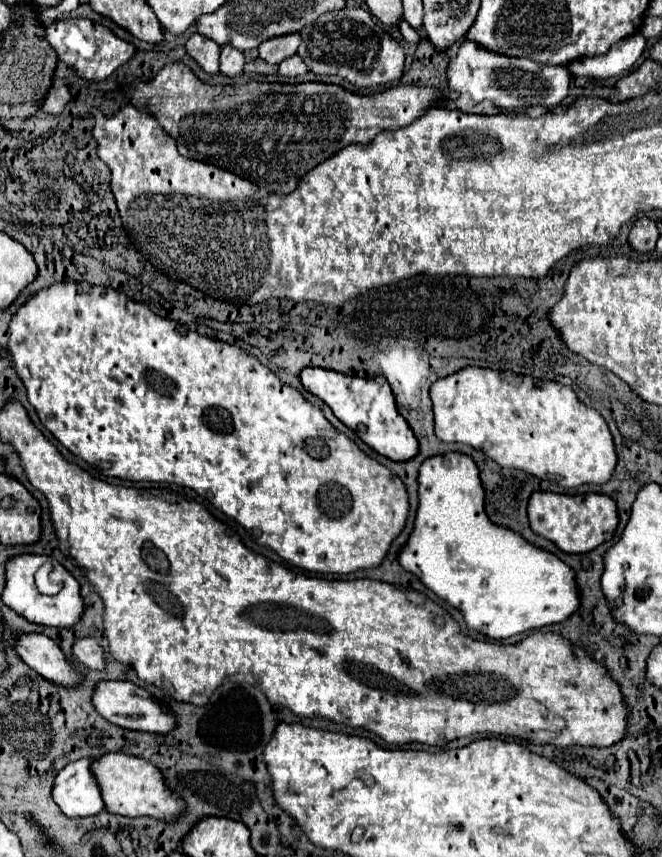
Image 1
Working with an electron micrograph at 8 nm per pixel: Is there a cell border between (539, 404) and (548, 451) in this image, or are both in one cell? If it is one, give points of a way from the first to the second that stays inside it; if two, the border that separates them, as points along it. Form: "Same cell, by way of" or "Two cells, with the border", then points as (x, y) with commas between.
Same cell, by way of (534, 427)

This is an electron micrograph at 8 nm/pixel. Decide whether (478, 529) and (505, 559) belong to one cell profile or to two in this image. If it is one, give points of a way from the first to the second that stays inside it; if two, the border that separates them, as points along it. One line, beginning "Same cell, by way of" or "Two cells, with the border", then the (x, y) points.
Same cell, by way of (484, 552)

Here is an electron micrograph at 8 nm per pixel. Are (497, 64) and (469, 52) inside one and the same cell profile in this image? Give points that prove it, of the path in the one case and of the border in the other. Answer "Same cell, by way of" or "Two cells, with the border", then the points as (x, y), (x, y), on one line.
Same cell, by way of (483, 60)

